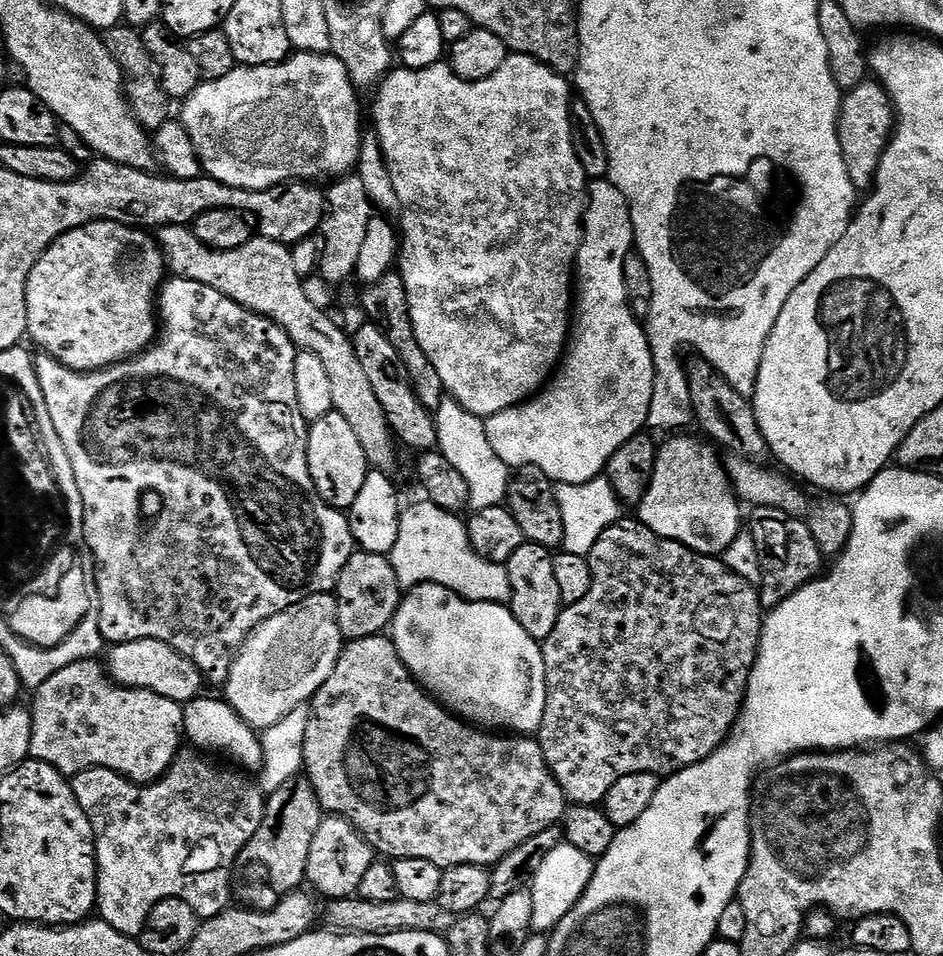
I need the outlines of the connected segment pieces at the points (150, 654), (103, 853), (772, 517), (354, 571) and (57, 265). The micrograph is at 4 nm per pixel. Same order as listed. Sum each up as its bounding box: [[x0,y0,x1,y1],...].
[[106,640,206,706],[70,751,266,937],[750,508,826,610],[334,551,402,641],[26,220,166,372]]

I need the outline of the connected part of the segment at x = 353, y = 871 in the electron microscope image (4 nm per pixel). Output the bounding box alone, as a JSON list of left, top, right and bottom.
[306,815,374,901]

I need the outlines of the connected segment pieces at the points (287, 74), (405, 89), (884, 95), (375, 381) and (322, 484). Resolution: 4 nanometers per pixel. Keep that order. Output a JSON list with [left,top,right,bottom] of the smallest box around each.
[[178,52,362,192],[372,54,590,418],[838,79,897,190],[350,322,439,453],[308,410,370,510]]

